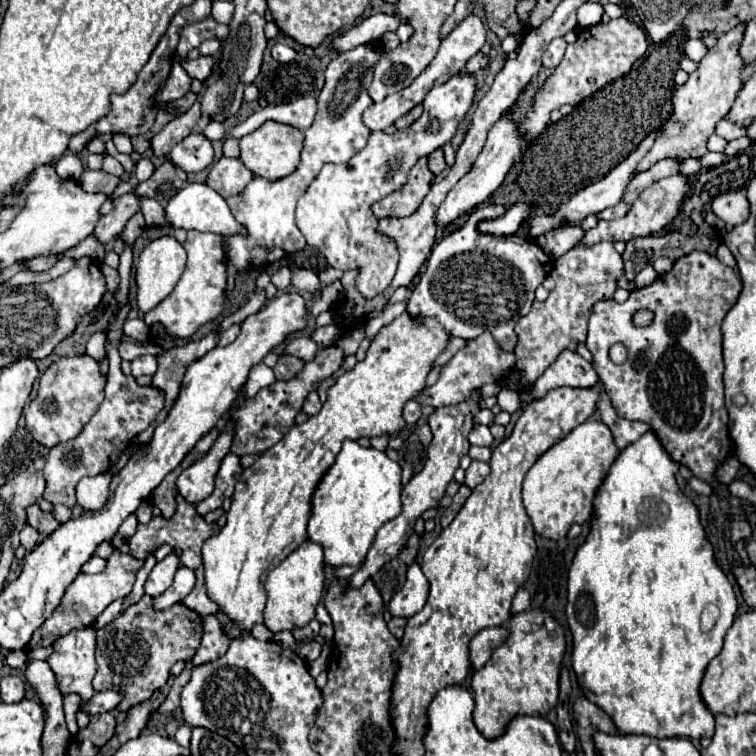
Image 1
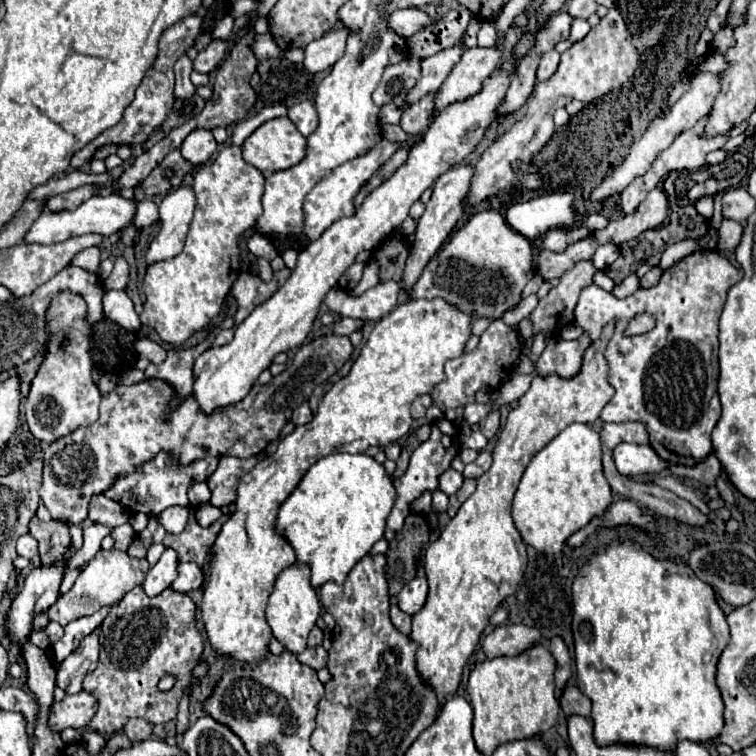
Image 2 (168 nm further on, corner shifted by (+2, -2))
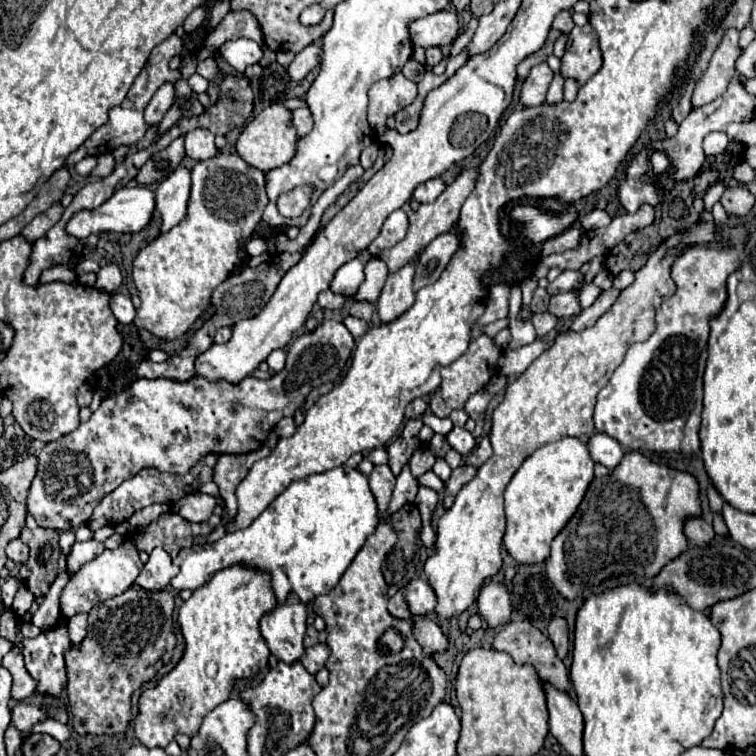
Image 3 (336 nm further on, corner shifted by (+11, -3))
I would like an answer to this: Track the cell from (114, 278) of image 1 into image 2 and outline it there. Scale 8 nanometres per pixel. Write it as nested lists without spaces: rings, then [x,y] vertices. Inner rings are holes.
[[[107,289],[103,295],[103,311],[105,317],[115,321],[127,331],[137,331],[141,327],[137,313],[133,311],[133,301],[127,297],[125,291]]]

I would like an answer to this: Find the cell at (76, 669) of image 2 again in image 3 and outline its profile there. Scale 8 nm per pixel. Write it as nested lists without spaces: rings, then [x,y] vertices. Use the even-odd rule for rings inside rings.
[[[76,614],[76,616],[68,618],[68,622],[66,622],[68,624],[68,634],[70,634],[70,640],[74,644],[82,642],[82,638],[86,636],[86,620],[88,620],[86,614]]]

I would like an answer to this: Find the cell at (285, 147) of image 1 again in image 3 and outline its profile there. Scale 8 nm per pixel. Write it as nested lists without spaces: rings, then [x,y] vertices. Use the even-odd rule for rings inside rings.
[[[274,102],[272,106],[264,108],[238,136],[236,142],[236,152],[254,168],[268,172],[272,168],[278,168],[286,162],[292,160],[292,156],[296,154],[296,130],[292,126],[292,112],[282,104],[282,102]]]

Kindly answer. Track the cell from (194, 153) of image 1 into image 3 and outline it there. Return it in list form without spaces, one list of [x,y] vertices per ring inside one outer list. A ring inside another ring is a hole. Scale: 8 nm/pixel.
[[[196,128],[186,134],[186,156],[194,160],[208,160],[218,154],[214,146],[214,134],[206,128]]]

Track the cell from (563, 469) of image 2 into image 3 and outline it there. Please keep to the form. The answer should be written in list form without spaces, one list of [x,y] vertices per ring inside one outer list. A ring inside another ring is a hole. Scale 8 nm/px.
[[[568,436],[558,442],[546,444],[538,448],[530,458],[526,458],[504,494],[506,552],[520,564],[544,562],[550,556],[550,542],[574,516],[592,478],[594,460],[590,458],[588,446],[578,438]]]

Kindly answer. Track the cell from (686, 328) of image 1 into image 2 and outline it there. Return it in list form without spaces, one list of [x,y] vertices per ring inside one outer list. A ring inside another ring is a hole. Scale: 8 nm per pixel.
[[[699,249],[663,271],[661,281],[655,287],[637,289],[625,299],[617,299],[597,285],[581,291],[575,307],[575,321],[591,341],[595,341],[595,331],[605,327],[605,321],[615,321],[615,333],[605,349],[609,383],[615,389],[615,395],[603,407],[601,419],[605,423],[645,423],[651,447],[667,463],[693,467],[705,461],[713,451],[711,431],[721,417],[717,395],[717,323],[727,291],[737,281],[741,281],[741,269],[737,269],[723,253]],[[643,311],[655,317],[655,329],[645,335],[625,337],[625,323]]]

